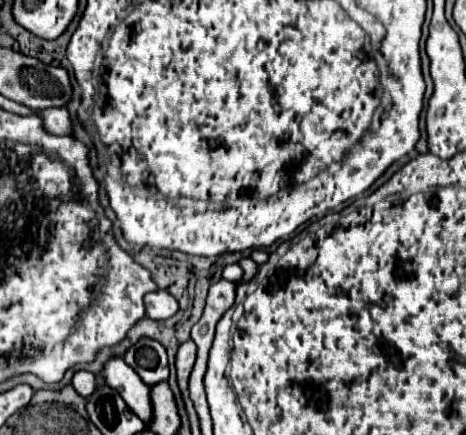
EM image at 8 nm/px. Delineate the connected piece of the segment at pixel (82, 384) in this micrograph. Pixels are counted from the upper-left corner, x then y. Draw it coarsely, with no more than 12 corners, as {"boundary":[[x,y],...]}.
{"boundary":[[80,370],[72,386],[82,398],[96,390],[92,372]]}

